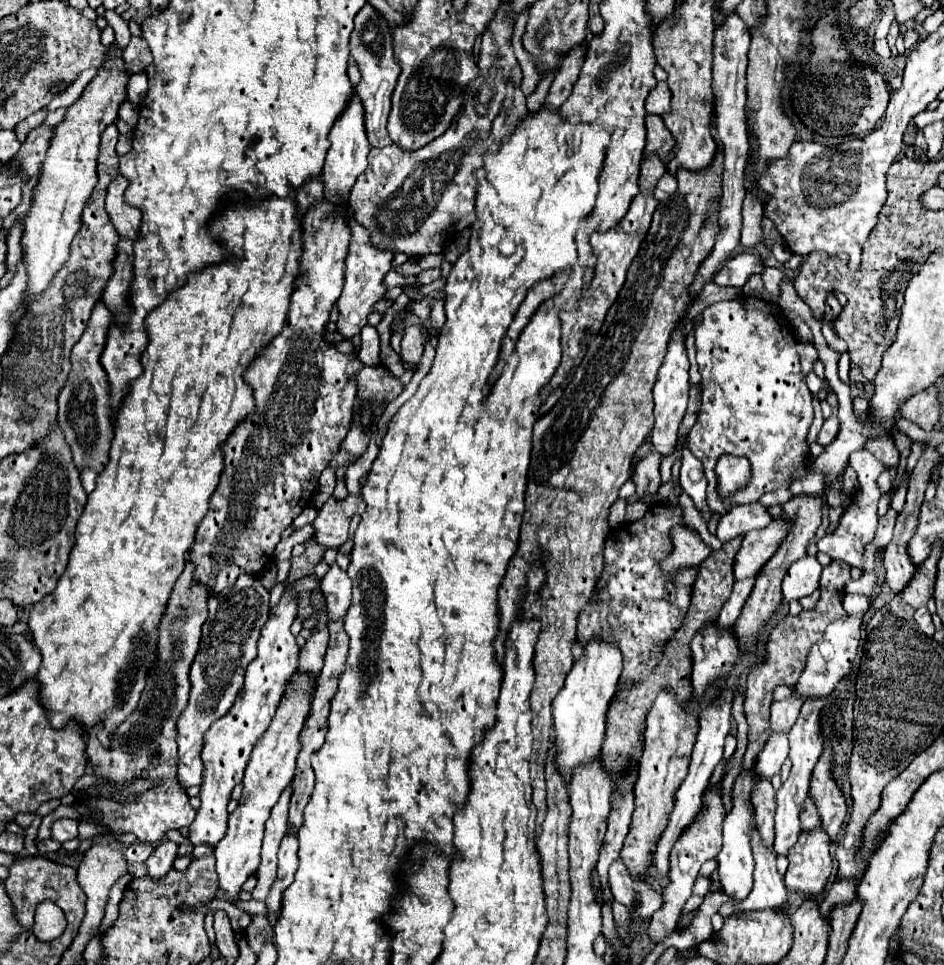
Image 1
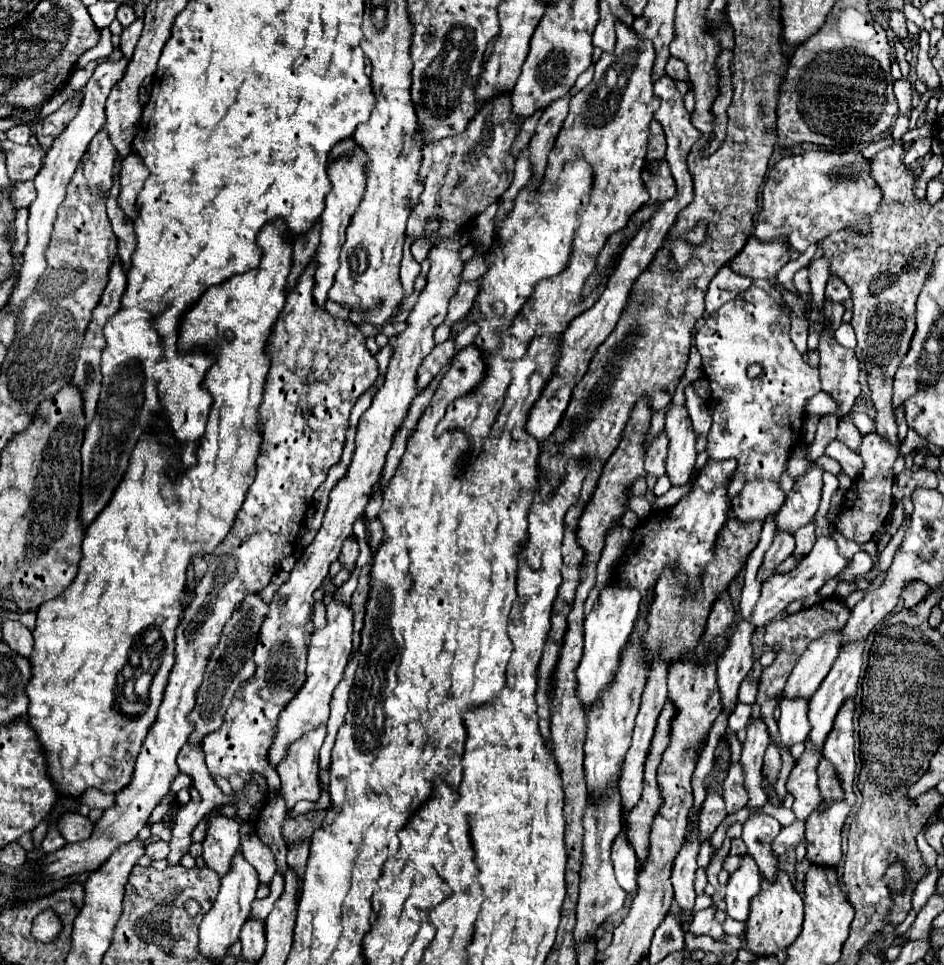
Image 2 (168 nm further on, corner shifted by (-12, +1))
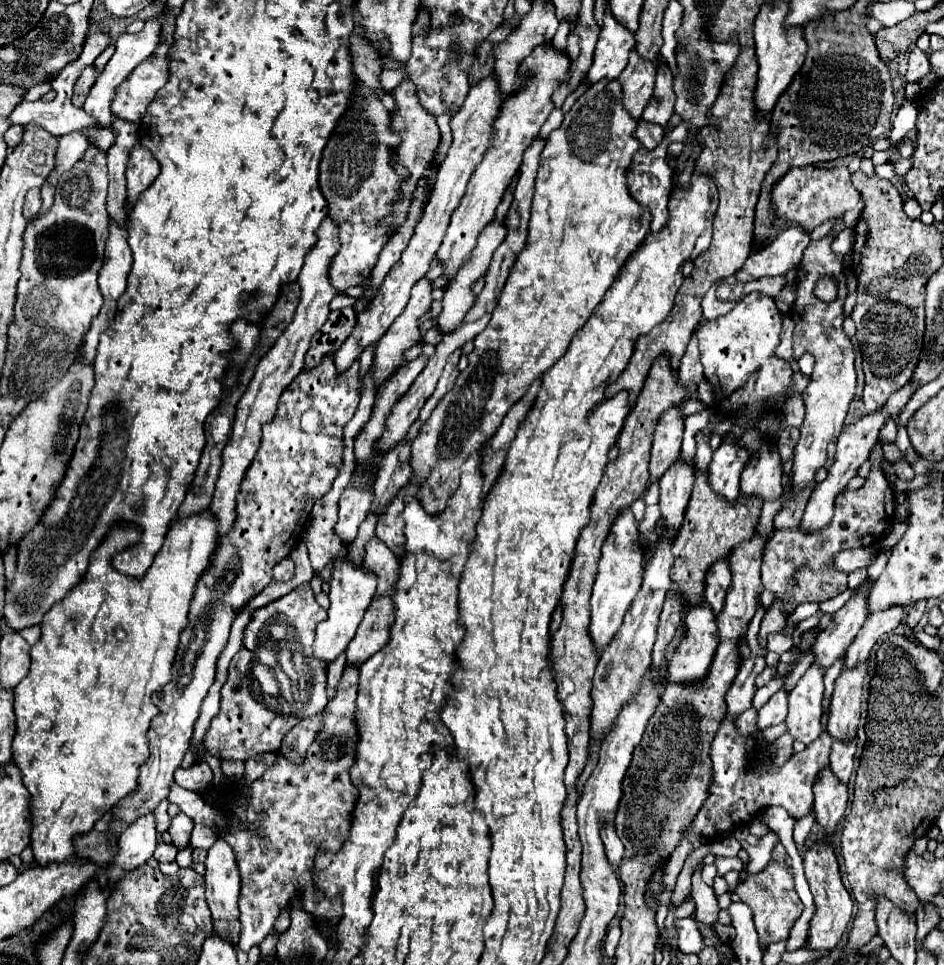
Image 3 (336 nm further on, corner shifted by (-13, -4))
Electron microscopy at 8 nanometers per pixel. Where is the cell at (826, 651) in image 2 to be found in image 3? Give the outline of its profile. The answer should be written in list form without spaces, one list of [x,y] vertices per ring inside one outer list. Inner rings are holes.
[[[865,583],[861,585],[863,591],[855,597],[851,597],[833,617],[833,623],[823,629],[813,647],[811,647],[811,655],[813,655],[813,663],[819,665],[819,669],[829,669],[837,659],[841,659],[847,651],[847,647],[851,645],[851,641],[855,639],[855,635],[859,633],[863,621],[867,619],[867,587]]]

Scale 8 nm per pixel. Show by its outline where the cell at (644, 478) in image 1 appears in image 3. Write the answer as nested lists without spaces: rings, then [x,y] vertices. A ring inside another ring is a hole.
[[[671,407],[661,415],[655,427],[649,463],[649,473],[653,481],[659,479],[667,471],[667,467],[677,459],[681,449],[681,437],[683,437],[683,417],[679,413],[679,407]]]

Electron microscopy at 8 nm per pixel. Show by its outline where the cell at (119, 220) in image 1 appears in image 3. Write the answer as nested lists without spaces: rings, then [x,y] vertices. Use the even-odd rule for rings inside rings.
[[[135,145],[127,165],[127,203],[133,205],[143,189],[147,189],[159,175],[159,163],[151,157],[149,149]]]

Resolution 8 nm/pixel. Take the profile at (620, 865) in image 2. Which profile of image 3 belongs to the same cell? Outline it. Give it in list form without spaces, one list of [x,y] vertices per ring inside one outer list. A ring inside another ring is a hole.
[[[607,825],[607,829],[603,829],[603,833],[601,833],[601,839],[603,839],[603,843],[605,843],[605,853],[607,853],[609,863],[611,863],[613,867],[621,865],[625,849],[623,849],[623,843],[621,843],[619,835],[615,833],[615,827]]]

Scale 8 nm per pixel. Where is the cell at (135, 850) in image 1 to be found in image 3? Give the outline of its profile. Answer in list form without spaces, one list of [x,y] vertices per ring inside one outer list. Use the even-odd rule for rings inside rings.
[[[159,843],[153,857],[155,857],[159,863],[171,863],[171,861],[175,861],[175,855],[177,855],[177,847],[175,847],[175,845]]]

